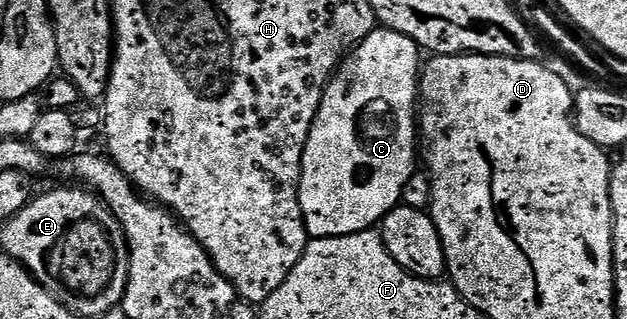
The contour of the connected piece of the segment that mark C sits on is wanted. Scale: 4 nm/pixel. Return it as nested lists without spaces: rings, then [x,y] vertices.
[[[376,28],[364,41],[358,43],[350,51],[345,61],[338,67],[334,77],[330,79],[318,109],[318,115],[315,116],[310,129],[302,157],[302,179],[298,189],[298,199],[304,216],[306,233],[310,238],[347,238],[349,234],[359,234],[361,230],[377,227],[389,210],[394,209],[402,202],[402,193],[410,178],[416,173],[414,138],[416,142],[416,107],[420,102],[420,61],[418,62],[418,54],[420,55],[420,47],[408,36],[395,30]]]

